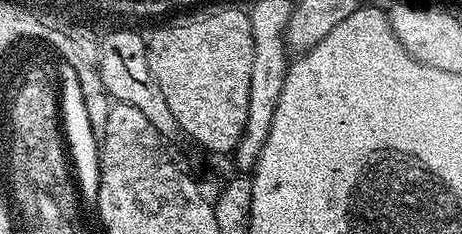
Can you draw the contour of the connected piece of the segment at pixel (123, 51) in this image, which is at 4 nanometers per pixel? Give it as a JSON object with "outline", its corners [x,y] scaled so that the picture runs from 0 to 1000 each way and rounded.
{"outline":[[[249,124],[232,162],[214,175],[214,312],[234,410],[260,449],[297,457],[297,474],[314,487],[314,509],[340,543],[340,560],[357,594],[390,581],[392,556],[383,509],[374,509],[374,474],[366,474],[366,440],[348,372],[340,372],[340,338],[323,303],[318,184],[284,124]]]}

